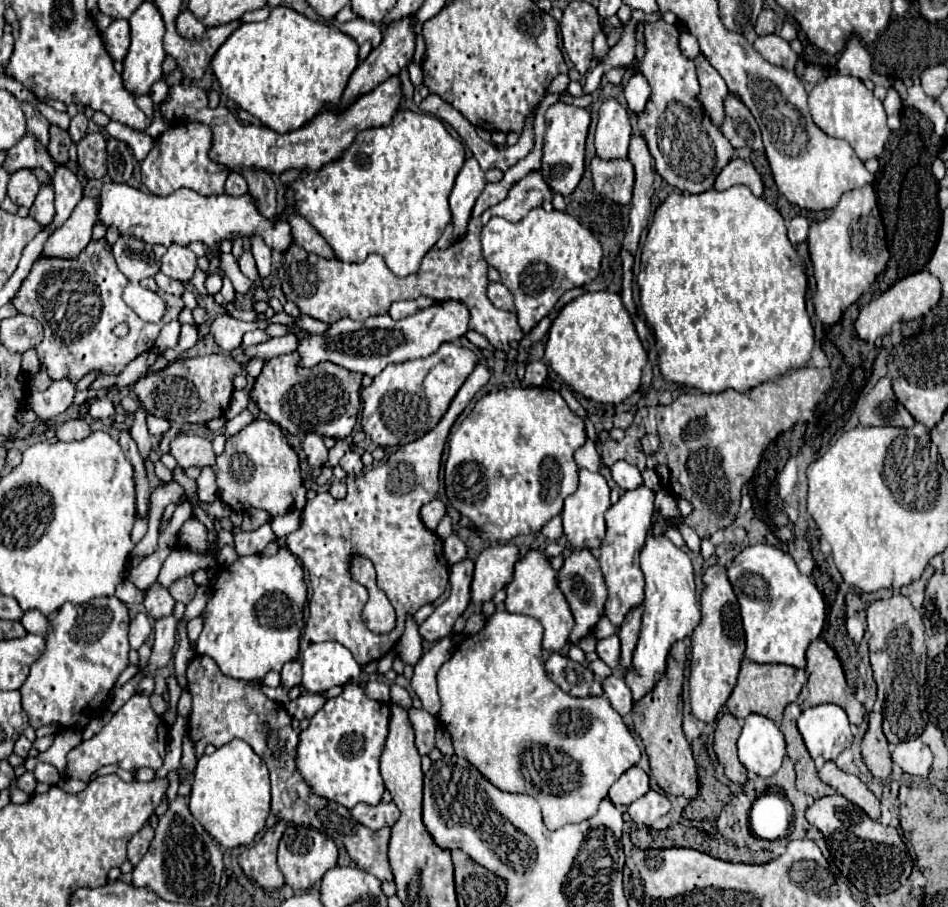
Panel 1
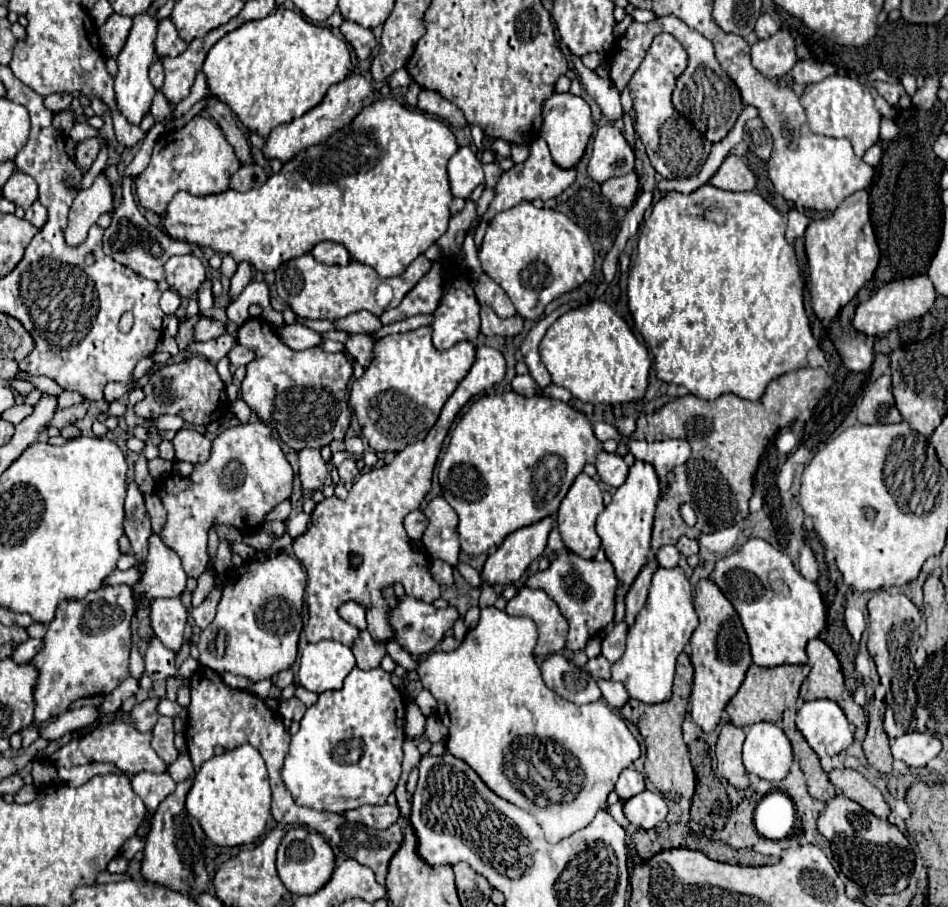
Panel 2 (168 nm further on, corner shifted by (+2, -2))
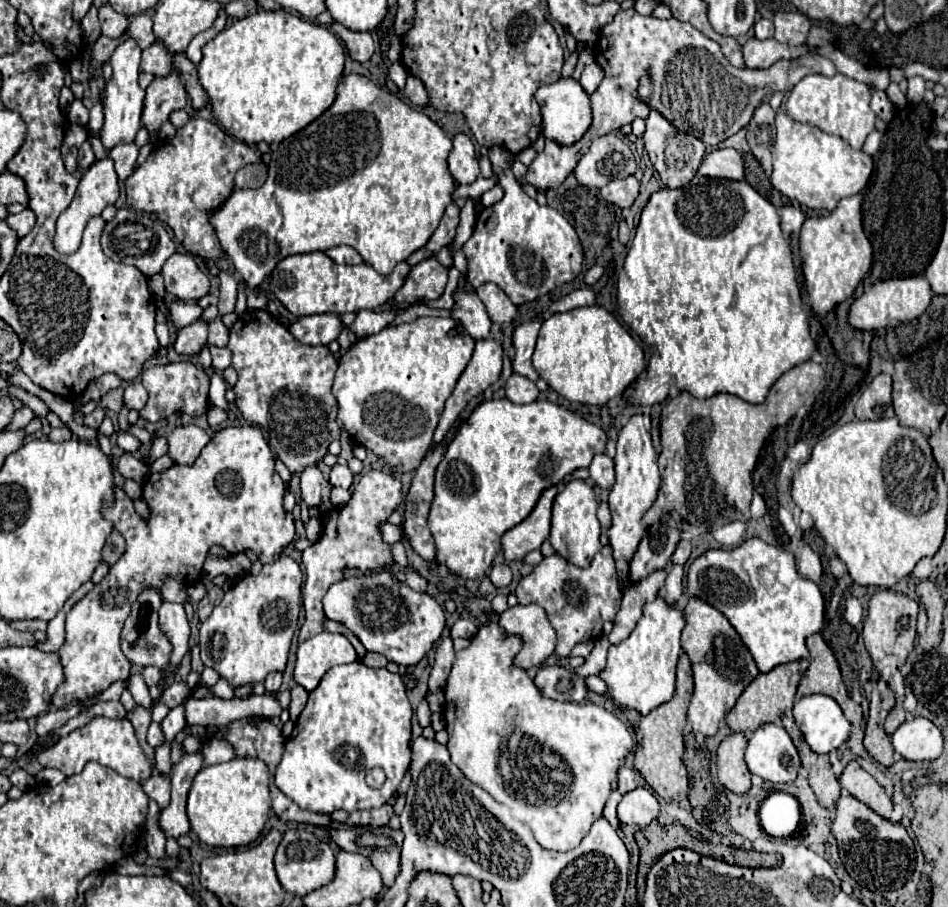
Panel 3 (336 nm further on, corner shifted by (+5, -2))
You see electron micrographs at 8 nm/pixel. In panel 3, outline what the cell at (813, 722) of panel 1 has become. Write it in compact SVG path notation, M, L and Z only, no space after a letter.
M808 695L796 701L794 719L814 753L830 753L848 741L850 723L828 695Z

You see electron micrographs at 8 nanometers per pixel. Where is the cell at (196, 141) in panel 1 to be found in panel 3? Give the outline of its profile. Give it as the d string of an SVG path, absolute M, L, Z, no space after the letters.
M192 117L172 139L160 141L146 163L126 179L126 197L136 211L154 213L164 221L186 251L216 261L222 247L214 239L208 213L230 197L234 173L254 161L258 161L256 153L248 145L232 139L218 123Z

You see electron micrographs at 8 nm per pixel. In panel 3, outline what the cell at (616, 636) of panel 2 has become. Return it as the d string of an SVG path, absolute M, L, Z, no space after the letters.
M656 569L640 585L626 589L624 599L622 599L622 605L620 605L620 611L616 613L616 619L614 619L614 629L608 635L608 639L610 639L612 645L624 641L630 635L630 631L634 629L634 623L642 615L642 611L640 611L642 609L642 603L646 603L646 601L650 601L650 599L654 599L658 595L660 587L664 587L666 575L668 575L666 569Z

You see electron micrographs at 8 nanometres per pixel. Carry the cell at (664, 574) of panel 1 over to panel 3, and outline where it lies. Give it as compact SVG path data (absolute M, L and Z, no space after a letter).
M656 597L652 603L644 605L642 617L630 637L608 649L608 665L600 677L608 683L612 701L616 701L620 707L632 707L646 715L672 699L676 661L682 653L680 633L684 625L684 611L678 605L670 605L664 597Z

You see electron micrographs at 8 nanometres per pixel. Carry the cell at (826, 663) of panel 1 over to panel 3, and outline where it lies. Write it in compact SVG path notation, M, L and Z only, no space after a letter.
M810 635L806 639L806 645L810 649L810 667L806 669L800 685L798 685L798 693L800 695L814 695L814 693L822 693L832 697L844 711L846 719L852 725L860 725L862 723L862 707L858 703L854 703L848 697L846 685L842 681L840 669L838 669L838 661L834 657L834 653L830 651L830 647L824 643L822 635Z

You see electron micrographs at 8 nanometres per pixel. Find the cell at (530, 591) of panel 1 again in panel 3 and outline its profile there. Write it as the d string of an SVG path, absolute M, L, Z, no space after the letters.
M516 605L500 613L500 627L510 635L520 635L524 639L522 651L514 657L514 665L528 669L540 667L554 653L556 631L550 625L546 611L536 605Z

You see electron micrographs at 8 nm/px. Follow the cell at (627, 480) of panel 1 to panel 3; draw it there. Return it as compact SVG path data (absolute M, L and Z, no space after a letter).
M594 455L594 461L588 467L590 477L594 479L596 485L600 485L602 489L610 489L614 485L614 461L608 455Z

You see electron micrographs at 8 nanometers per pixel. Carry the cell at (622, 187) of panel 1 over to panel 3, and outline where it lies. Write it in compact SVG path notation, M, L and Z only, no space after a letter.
M634 175L626 177L626 179L616 179L612 183L608 183L606 187L600 189L602 197L618 207L630 207L634 203L634 199L638 197L638 179Z

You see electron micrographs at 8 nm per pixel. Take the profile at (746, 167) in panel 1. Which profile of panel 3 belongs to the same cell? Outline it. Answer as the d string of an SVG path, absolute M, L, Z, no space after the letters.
M716 149L706 155L698 173L704 177L742 181L744 179L744 161L742 161L742 155L734 149Z

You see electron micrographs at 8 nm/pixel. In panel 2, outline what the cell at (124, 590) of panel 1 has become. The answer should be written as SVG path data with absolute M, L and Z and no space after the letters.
M157 533L149 537L147 571L139 583L133 585L133 593L143 593L151 599L157 597L181 597L185 591L187 575L181 567L181 559L163 545Z

